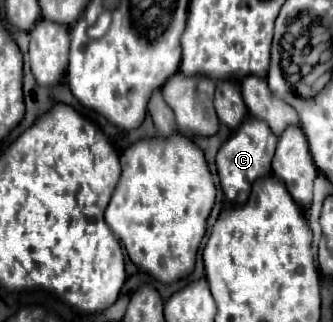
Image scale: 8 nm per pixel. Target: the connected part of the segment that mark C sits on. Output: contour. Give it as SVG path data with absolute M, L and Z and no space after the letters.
M247 118L235 132L233 136L219 148L215 164L217 164L217 174L219 174L219 182L223 188L225 198L231 204L243 206L249 198L249 190L251 184L257 178L265 178L269 176L269 162L273 160L275 154L275 146L277 146L277 136L269 130L269 126L261 120L255 118Z

